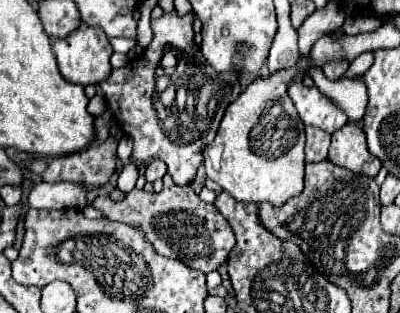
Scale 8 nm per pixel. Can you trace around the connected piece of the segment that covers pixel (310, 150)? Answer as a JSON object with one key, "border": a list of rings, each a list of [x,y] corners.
{"border":[[[306,127],[306,161],[324,161],[328,155],[328,147],[330,133],[316,127]]]}

